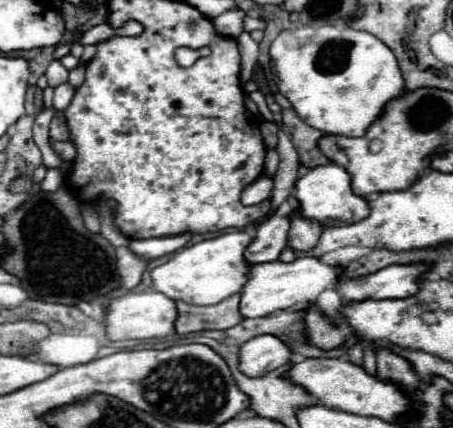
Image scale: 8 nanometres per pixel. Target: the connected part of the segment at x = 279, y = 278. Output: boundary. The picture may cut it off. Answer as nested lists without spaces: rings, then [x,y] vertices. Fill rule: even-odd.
[[[299,257],[293,263],[259,263],[251,267],[251,277],[243,287],[241,315],[243,317],[265,317],[275,311],[289,309],[297,303],[313,303],[321,291],[335,289],[339,283],[339,271],[319,257]]]

